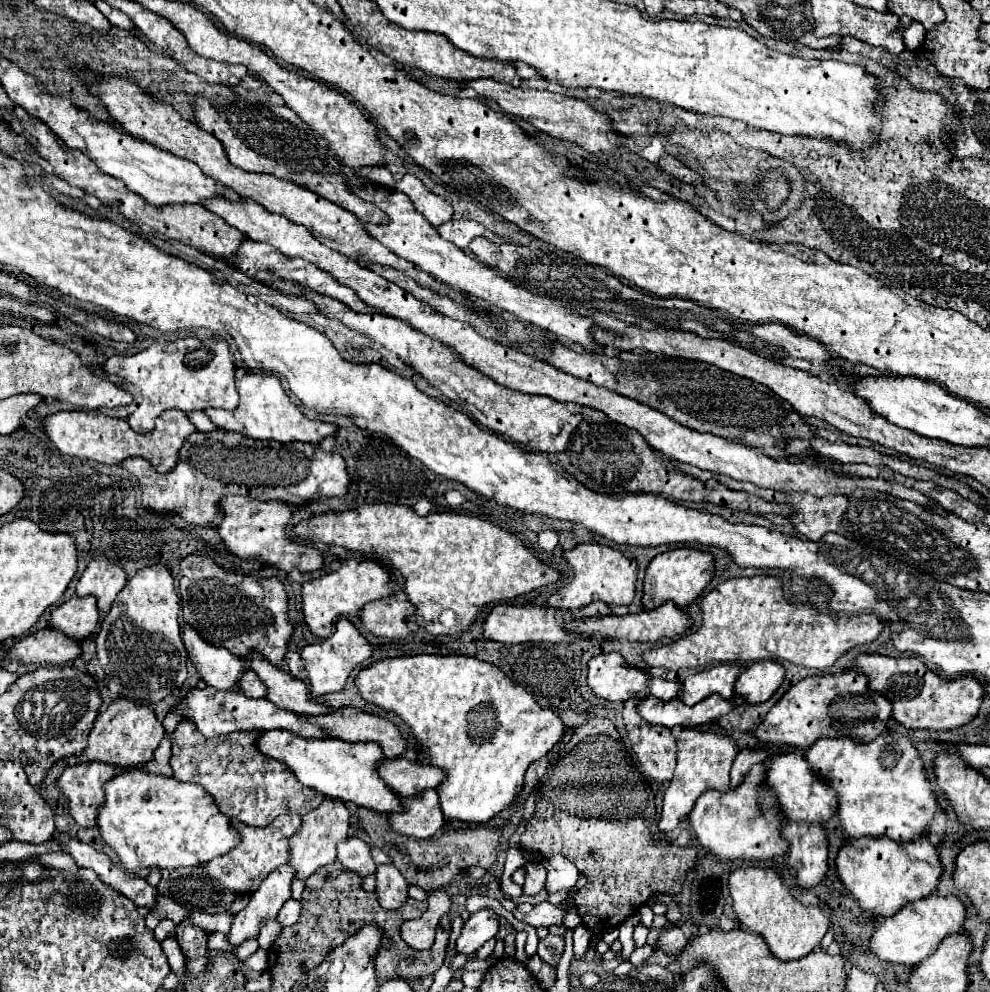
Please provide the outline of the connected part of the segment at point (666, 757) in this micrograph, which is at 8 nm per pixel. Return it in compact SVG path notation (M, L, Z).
M637 700L625 702L623 718L633 744L633 752L639 758L639 769L657 782L669 782L675 770L675 738L669 728L653 726L635 712Z

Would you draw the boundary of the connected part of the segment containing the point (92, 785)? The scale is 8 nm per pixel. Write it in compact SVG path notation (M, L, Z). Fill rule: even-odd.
M103 762L69 764L55 782L55 788L69 802L69 814L79 826L95 826L97 806L103 802L101 786L111 780L119 770Z

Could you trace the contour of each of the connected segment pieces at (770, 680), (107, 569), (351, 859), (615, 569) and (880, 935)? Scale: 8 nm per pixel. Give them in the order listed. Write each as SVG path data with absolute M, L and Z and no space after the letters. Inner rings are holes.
M755 662L741 672L735 682L735 696L745 704L761 704L769 700L781 686L785 670L777 662Z
M99 556L91 560L81 574L77 582L77 596L95 596L99 614L107 616L107 612L111 610L111 602L117 598L119 590L123 590L125 582L125 570L121 566L109 564L105 556Z
M351 838L351 842L343 842L339 846L339 858L337 858L345 868L349 868L351 872L359 874L359 876L369 876L375 874L375 862L371 858L371 850L369 846L359 840L359 838Z
M585 542L585 544L577 544L573 550L565 550L563 560L573 568L573 578L567 586L563 586L555 594L551 594L545 602L545 606L573 610L573 608L589 606L595 600L601 600L609 606L631 604L631 600L635 596L637 564L633 560L629 560L625 554L621 554L619 550L605 546L605 544L597 544L597 542Z
M929 894L929 898L909 902L891 918L881 920L869 938L869 950L879 960L915 966L923 958L933 954L945 936L963 932L963 920L965 920L965 906L953 894L949 896Z

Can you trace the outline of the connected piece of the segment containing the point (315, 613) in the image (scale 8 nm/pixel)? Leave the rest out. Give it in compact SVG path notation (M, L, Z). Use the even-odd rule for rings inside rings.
M347 558L339 570L303 584L301 594L305 624L313 636L327 638L335 630L335 622L339 616L355 616L367 602L389 596L393 592L393 586L395 584L389 578L389 572L379 562Z

